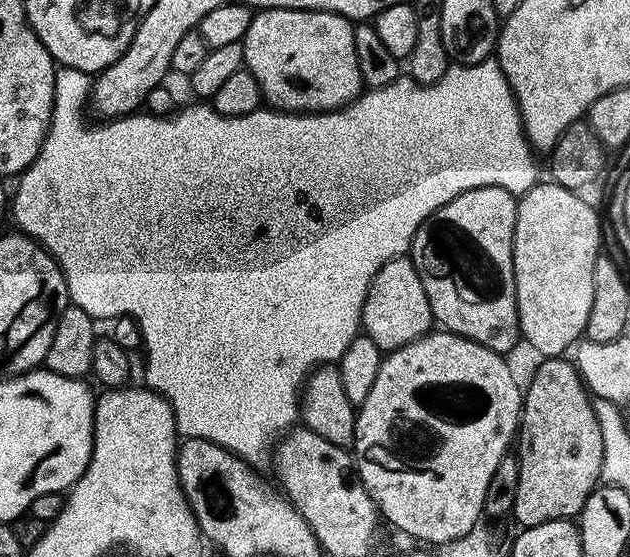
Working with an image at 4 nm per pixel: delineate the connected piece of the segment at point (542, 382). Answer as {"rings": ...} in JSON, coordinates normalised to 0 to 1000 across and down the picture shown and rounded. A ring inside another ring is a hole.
{"rings":[[[868,641],[860,646],[862,654],[843,673],[843,689],[835,689],[830,702],[830,743],[824,754],[824,770],[821,776],[821,822],[824,828],[824,855],[821,856],[821,892],[814,912],[814,932],[824,937],[825,948],[844,946],[846,943],[865,943],[865,935],[884,935],[886,932],[911,934],[919,917],[929,907],[946,874],[952,873],[952,853],[956,849],[956,785],[954,763],[948,756],[948,747],[941,738],[938,725],[940,711],[935,707],[932,689],[927,688],[914,654],[900,641]]]}

